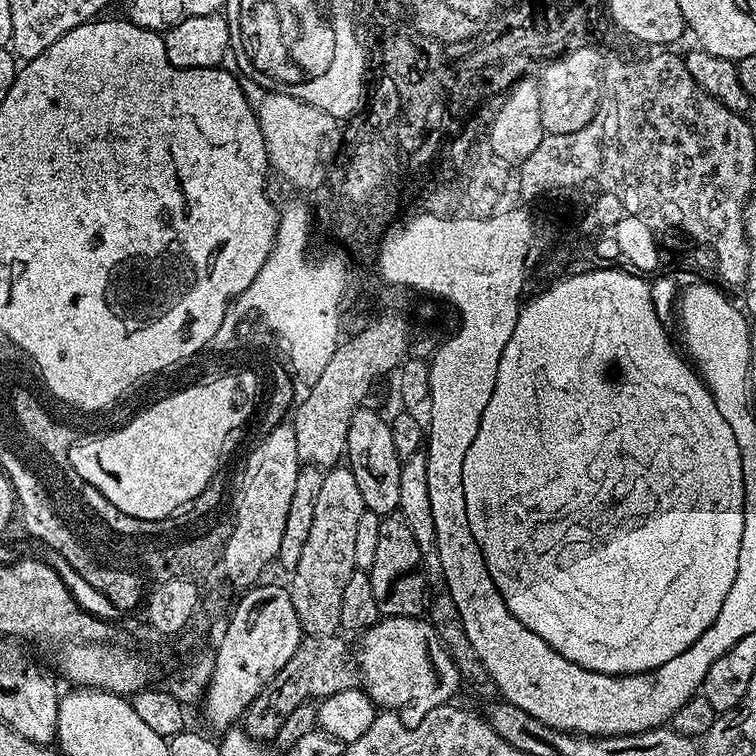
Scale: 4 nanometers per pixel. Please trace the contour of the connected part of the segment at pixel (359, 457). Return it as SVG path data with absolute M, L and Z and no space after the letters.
M368 407L357 408L354 416L350 418L350 430L346 434L344 447L346 466L354 474L354 482L358 482L358 490L362 490L365 509L383 518L393 515L399 509L398 482L402 461L398 450L394 450L391 423Z

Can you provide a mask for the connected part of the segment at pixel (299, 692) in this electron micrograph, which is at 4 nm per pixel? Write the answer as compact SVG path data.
M339 635L304 636L301 639L290 662L286 662L286 666L278 670L278 674L265 686L262 694L254 698L254 702L243 714L242 727L251 740L271 742L278 734L282 722L285 722L296 707L319 701L335 692L350 690L361 683L353 649L348 649L347 642L340 639Z

